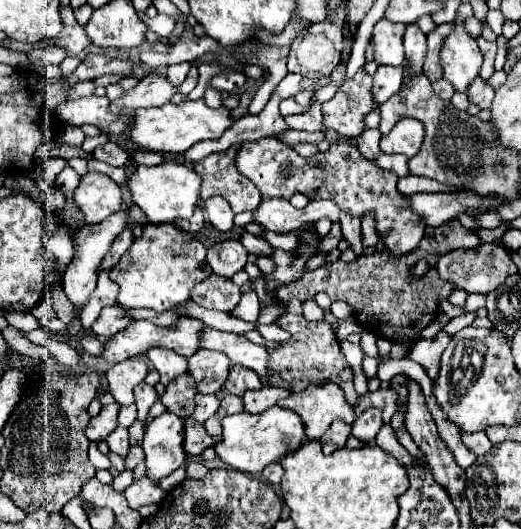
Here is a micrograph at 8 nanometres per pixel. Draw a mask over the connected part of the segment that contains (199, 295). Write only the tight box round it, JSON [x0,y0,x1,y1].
[190,275,240,311]

